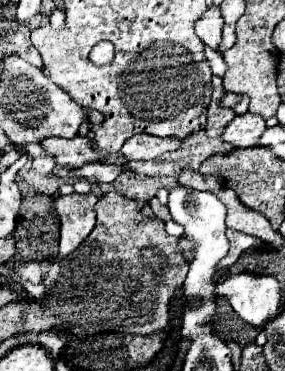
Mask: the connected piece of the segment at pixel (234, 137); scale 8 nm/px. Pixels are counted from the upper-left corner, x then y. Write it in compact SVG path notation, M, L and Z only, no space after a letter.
M241 114L235 116L223 130L221 140L229 142L235 148L247 148L255 146L255 140L265 132L265 120L257 114Z

